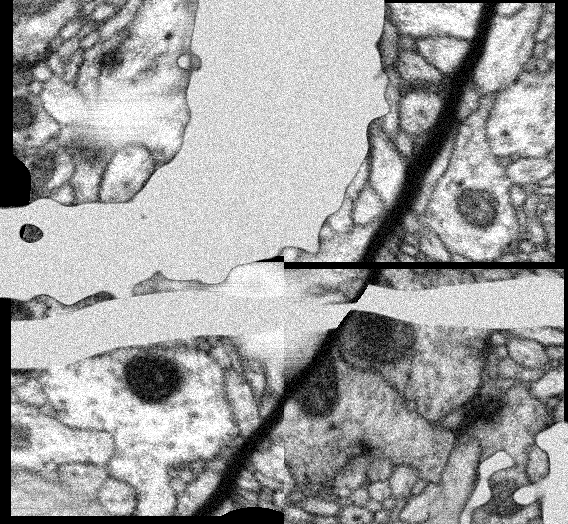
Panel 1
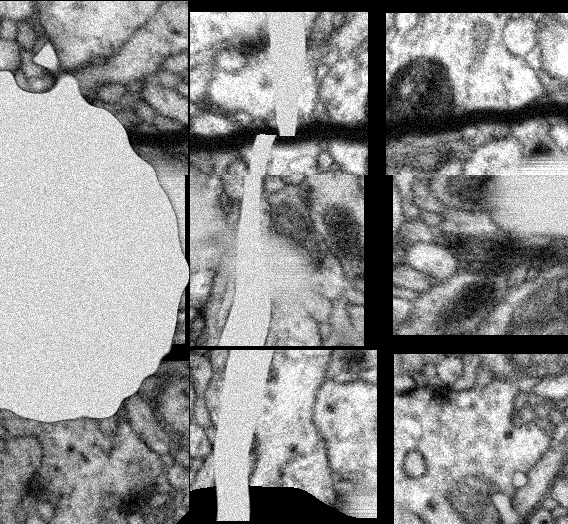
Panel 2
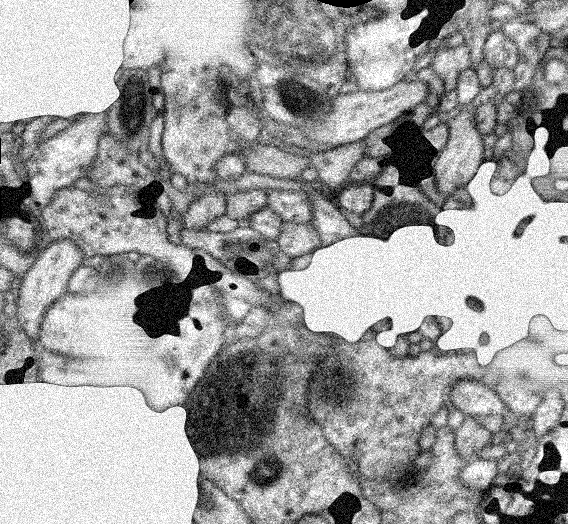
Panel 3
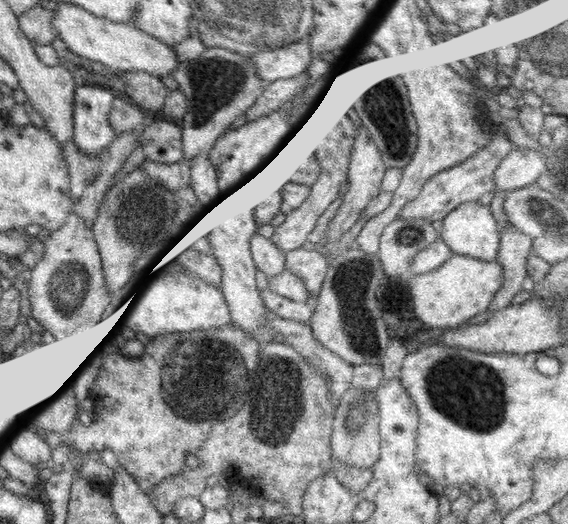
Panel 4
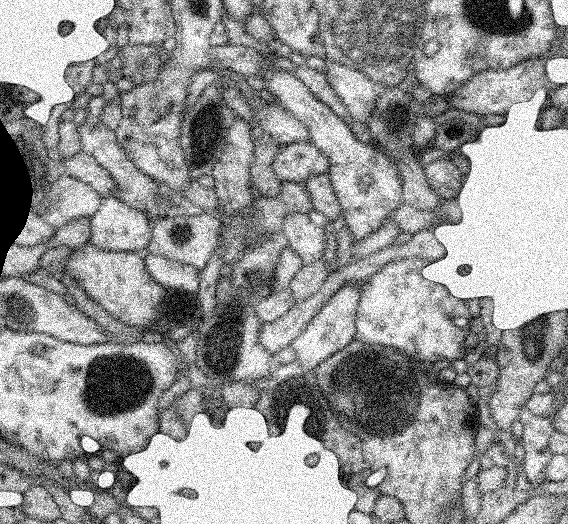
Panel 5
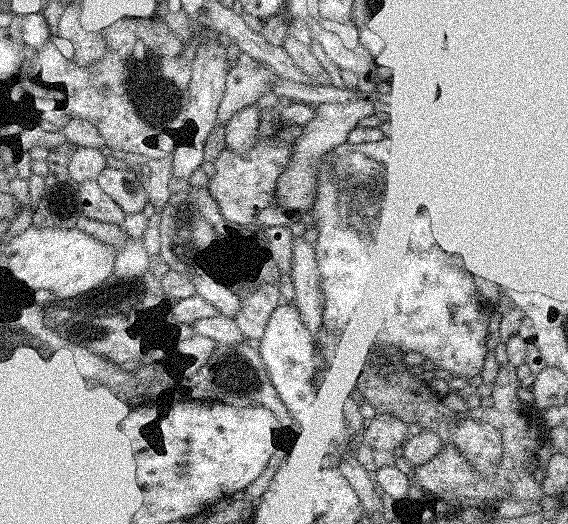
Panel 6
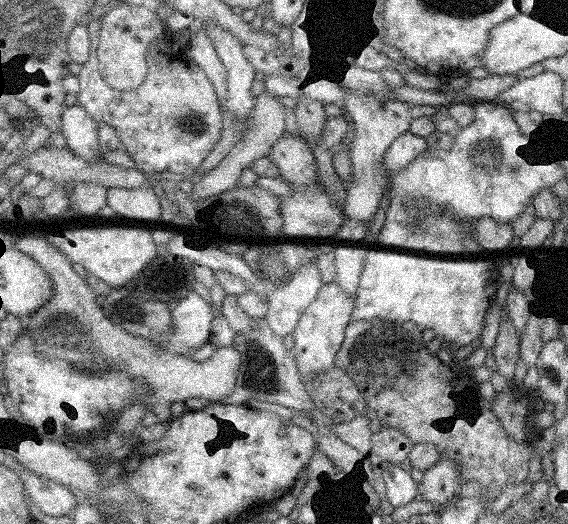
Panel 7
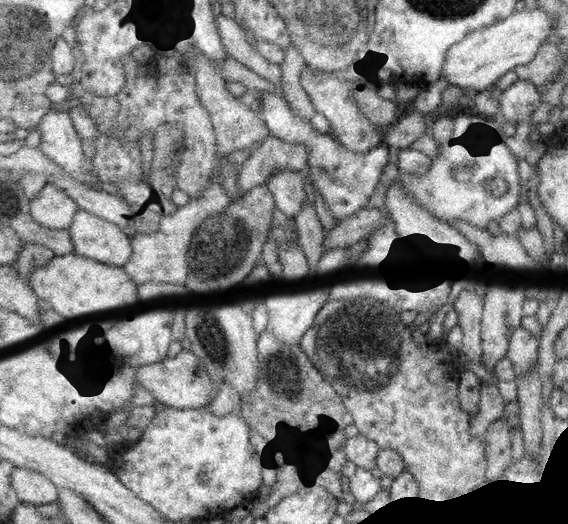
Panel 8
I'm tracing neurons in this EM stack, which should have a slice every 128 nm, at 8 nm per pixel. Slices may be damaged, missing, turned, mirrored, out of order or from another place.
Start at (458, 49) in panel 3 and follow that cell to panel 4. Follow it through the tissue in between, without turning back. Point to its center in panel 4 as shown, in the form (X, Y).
(37, 24)

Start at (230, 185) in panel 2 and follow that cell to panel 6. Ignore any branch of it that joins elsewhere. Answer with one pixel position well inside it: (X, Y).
(334, 119)

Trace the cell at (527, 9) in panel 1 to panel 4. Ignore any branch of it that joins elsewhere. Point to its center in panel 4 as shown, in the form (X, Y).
(51, 93)

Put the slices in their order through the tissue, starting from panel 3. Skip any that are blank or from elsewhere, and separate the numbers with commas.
3, 1, 4, 5, 8, 7, 6, 2

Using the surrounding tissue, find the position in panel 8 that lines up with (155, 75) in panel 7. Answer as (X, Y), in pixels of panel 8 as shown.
(139, 76)

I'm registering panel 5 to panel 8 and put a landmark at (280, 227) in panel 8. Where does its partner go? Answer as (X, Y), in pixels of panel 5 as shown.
(305, 216)

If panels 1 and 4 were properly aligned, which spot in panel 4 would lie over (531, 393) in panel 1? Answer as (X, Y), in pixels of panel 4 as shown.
(68, 465)

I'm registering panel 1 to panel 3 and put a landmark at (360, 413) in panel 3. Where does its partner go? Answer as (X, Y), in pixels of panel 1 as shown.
(406, 348)

